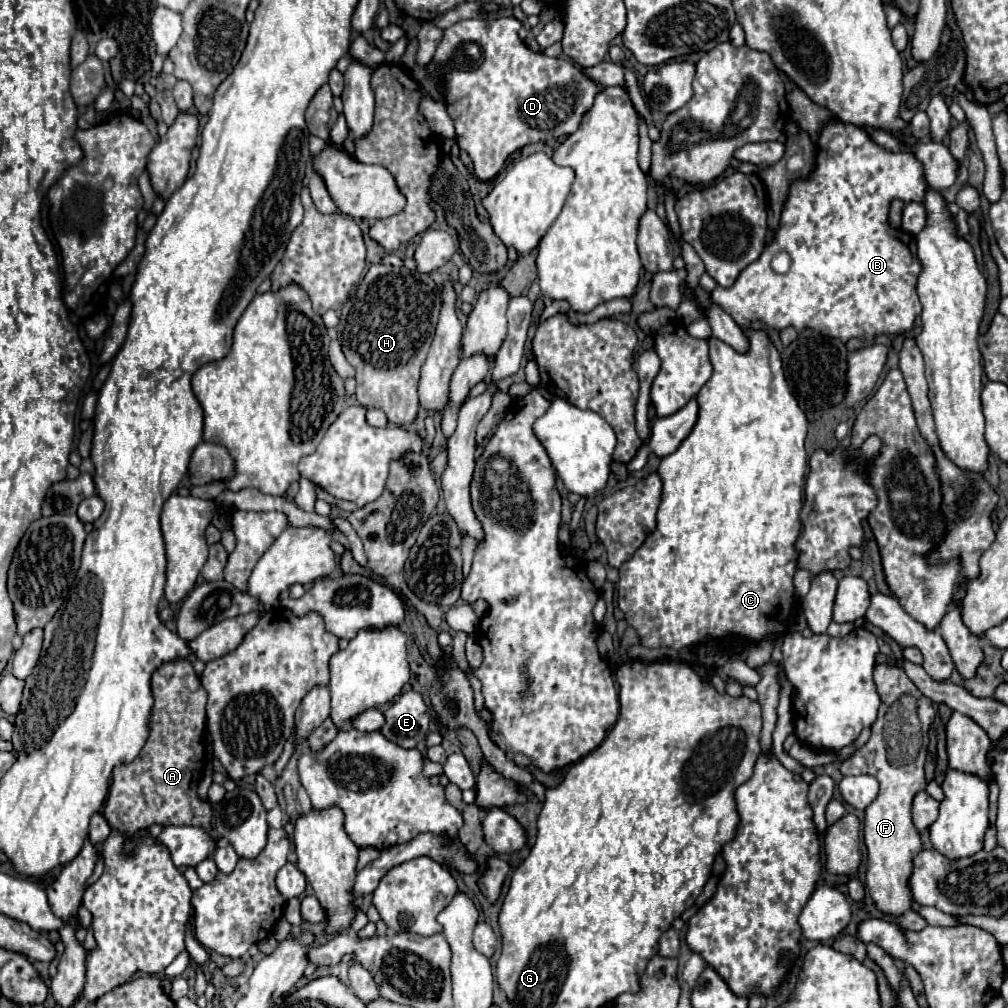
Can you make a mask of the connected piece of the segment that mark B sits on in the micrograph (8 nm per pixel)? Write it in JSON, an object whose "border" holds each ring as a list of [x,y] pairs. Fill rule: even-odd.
{"border":[[[830,119],[816,141],[816,165],[808,177],[790,183],[788,197],[782,207],[780,225],[762,255],[750,263],[728,289],[719,285],[711,292],[718,303],[740,327],[752,321],[762,321],[770,329],[794,327],[798,333],[814,329],[826,337],[836,337],[846,343],[852,337],[870,341],[876,335],[896,335],[912,329],[922,305],[916,295],[920,275],[914,255],[914,237],[888,225],[888,211],[894,199],[904,203],[922,201],[926,191],[924,167],[912,153],[892,153],[876,145],[868,131],[840,119]],[[786,251],[792,257],[790,273],[778,275],[770,267],[774,253]]]}

